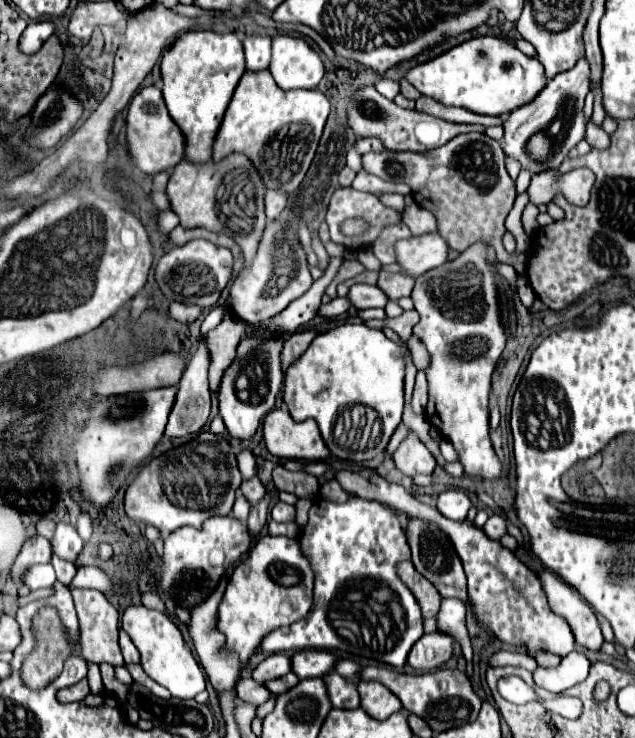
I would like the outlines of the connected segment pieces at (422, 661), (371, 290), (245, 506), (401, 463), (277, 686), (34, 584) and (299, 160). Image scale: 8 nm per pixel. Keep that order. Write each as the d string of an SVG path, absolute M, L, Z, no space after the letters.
M431 632L413 644L407 664L415 670L435 670L451 658L453 640L447 634Z
M353 284L347 292L347 298L357 310L385 308L387 304L387 296L377 286L369 286L369 284Z
M237 492L237 500L235 500L235 504L233 504L233 518L237 516L237 520L241 520L241 522L245 522L247 520L247 516L249 516L249 508L251 508L251 504L243 498L243 494L241 492Z
M411 432L407 440L401 442L397 452L393 454L395 466L405 474L405 476L415 476L415 474L433 474L437 462L433 454L427 450L427 446Z
M289 672L287 676L281 676L281 678L277 678L277 680L267 682L267 688L269 688L269 692L273 692L273 694L283 694L283 692L287 692L287 690L296 686L298 682L298 677L293 672Z
M37 564L25 572L25 586L29 590L39 590L39 588L51 588L55 582L55 570L49 564Z
M245 72L239 80L233 100L225 110L221 128L213 144L213 160L223 160L233 152L245 152L257 168L269 190L291 194L299 188L309 164L315 156L325 120L329 116L329 100L319 90L281 90L273 76L265 72Z

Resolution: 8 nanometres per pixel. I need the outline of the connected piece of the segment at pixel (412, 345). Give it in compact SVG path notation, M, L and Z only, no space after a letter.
M411 335L406 343L410 350L413 364L417 366L417 370L425 370L429 366L430 356L423 342L416 335Z

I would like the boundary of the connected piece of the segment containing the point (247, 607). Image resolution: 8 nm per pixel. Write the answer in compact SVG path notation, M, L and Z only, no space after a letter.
M263 536L251 548L247 558L235 566L219 604L217 626L227 636L227 648L235 650L241 656L241 662L247 664L269 632L303 620L311 602L313 570L301 554L299 542L285 536Z

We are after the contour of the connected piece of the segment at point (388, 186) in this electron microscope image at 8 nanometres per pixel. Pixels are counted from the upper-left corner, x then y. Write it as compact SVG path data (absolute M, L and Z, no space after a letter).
M363 168L357 172L353 184L351 184L355 190L361 190L361 192L399 192L399 194L411 194L411 188L407 184L395 184L395 182L383 182L381 178L365 172Z

